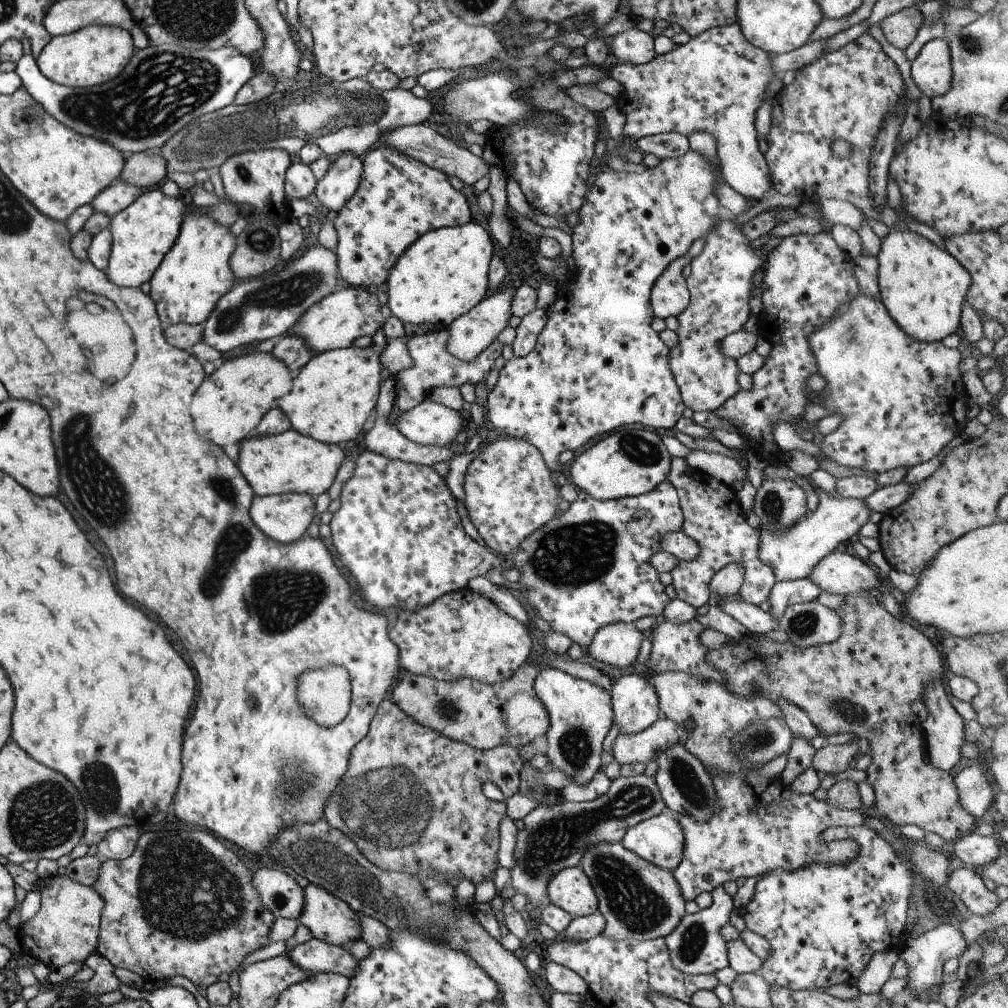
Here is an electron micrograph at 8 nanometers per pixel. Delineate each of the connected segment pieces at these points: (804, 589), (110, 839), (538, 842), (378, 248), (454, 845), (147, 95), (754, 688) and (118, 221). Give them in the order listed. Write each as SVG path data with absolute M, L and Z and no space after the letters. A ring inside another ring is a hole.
M788 579L778 581L772 588L767 598L770 602L769 613L776 621L783 617L786 607L796 603L807 603L816 600L821 593L810 579Z
M120 827L107 832L98 844L99 856L107 859L127 859L134 851L141 833L136 827Z
M644 774L618 777L611 782L608 793L596 800L581 803L564 800L550 807L539 804L523 818L526 828L518 834L518 862L509 869L512 875L508 883L527 896L528 906L542 910L548 904L547 884L551 876L566 867L580 866L588 845L598 841L621 841L629 828L658 816L665 806L656 779Z
M390 146L368 152L358 190L338 211L333 221L337 242L333 249L343 286L378 286L409 246L427 232L471 221L464 193L452 188L440 169L403 155Z
M384 699L377 708L376 714L369 726L368 734L352 749L351 762L344 774L342 782L335 792L327 800L325 808L326 822L332 828L343 832L349 839L352 839L356 846L364 853L364 856L371 860L383 871L394 871L397 873L410 873L419 877L425 875L440 875L445 881L459 883L462 880L470 880L477 887L486 879L494 878L498 870L498 846L500 846L500 833L498 827L502 818L507 816L507 804L503 801L495 801L487 798L482 791L485 782L492 782L494 786L502 791L506 798L514 796L520 789L522 783L520 770L524 764L520 757L519 749L511 744L498 745L488 750L480 750L460 741L455 741L439 733L436 729L417 723L412 716L406 714L392 699Z
M176 44L148 45L147 48L136 49L126 68L115 79L86 88L67 87L46 78L38 68L35 56L30 52L22 55L15 71L22 79L23 87L34 97L34 100L65 127L84 136L105 140L124 154L126 152L134 154L158 150L169 138L193 120L234 104L236 93L256 74L257 62L254 59L255 57L246 56L232 45L195 51Z
M874 593L845 595L840 606L835 608L835 611L841 618L843 627L842 634L831 643L824 643L811 647L799 647L792 641L776 643L765 640L755 633L751 633L746 634L742 640L731 640L729 645L726 645L721 649L709 650L707 653L707 661L727 674L727 684L725 686L730 693L743 697L762 696L774 702L776 699L786 699L787 701L797 704L802 710L805 710L818 730L827 734L846 734L846 732L848 732L848 734L853 734L855 741L864 740L865 742L868 742L871 764L868 765L868 768L865 771L867 774L866 782L872 786L875 792L874 808L880 810L888 820L891 820L895 824L896 828L906 824L916 824L916 826L919 826L922 830L925 830L925 832L938 834L941 838L944 838L945 841L956 841L960 837L972 832L978 821L972 815L969 815L964 811L959 805L957 790L954 784L954 776L949 772L936 768L928 760L925 732L923 731L920 719L912 711L912 702L918 699L923 700L923 692L925 691L925 688L932 681L941 678L944 665L942 664L942 658L940 658L938 650L922 632L918 631L917 628L912 627L908 622L896 619L892 614L888 613L884 609L880 597Z
M147 189L129 207L117 212L108 228L113 241L105 270L107 277L121 287L141 287L148 282L175 243L186 207L180 197L170 197L163 191Z

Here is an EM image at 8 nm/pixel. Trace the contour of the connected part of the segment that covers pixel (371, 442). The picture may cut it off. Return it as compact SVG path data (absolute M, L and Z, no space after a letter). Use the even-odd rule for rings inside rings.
M390 375L384 380L379 390L379 397L376 405L376 414L374 414L374 422L372 428L364 434L364 444L368 451L391 458L404 461L405 463L416 463L419 465L429 465L430 467L436 462L449 462L460 452L460 445L453 444L448 447L438 447L436 445L421 445L414 441L408 440L390 421L390 410L394 408L396 400L396 379Z

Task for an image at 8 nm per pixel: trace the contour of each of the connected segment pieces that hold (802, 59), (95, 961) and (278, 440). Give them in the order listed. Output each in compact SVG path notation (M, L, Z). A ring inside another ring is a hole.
M828 39L808 41L804 46L783 55L773 58L773 71L777 77L781 77L788 70L799 71L806 65L813 63L825 54Z
M94 952L83 964L94 970L94 976L90 980L80 983L79 986L87 987L92 995L108 994L108 992L112 994L119 989L121 984L118 978L114 976L115 966L108 959Z
M290 429L275 435L250 435L239 442L237 467L258 496L306 493L316 498L328 491L345 453L343 445L323 443Z

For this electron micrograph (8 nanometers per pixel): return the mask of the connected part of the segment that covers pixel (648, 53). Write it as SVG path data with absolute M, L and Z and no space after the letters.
M637 27L609 39L609 48L622 62L635 65L646 64L657 55L655 38Z

